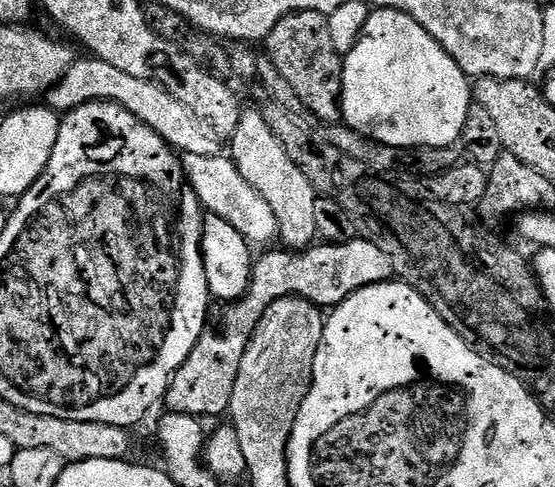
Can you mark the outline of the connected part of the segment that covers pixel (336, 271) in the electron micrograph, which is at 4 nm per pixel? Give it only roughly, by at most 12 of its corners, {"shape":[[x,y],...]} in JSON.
{"shape":[[361,237],[257,256],[170,379],[166,411],[225,416],[268,305],[333,309],[389,283]]}

